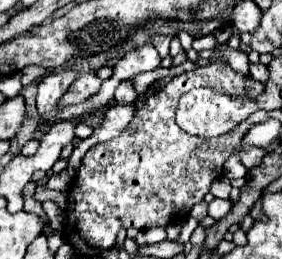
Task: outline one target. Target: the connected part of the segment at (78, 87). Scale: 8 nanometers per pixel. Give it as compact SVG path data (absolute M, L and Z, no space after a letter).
M87 74L87 76L79 76L71 88L67 90L67 94L61 98L59 102L59 108L63 106L69 106L69 104L79 104L79 102L85 102L89 100L93 94L99 92L103 80L97 76L97 74Z

